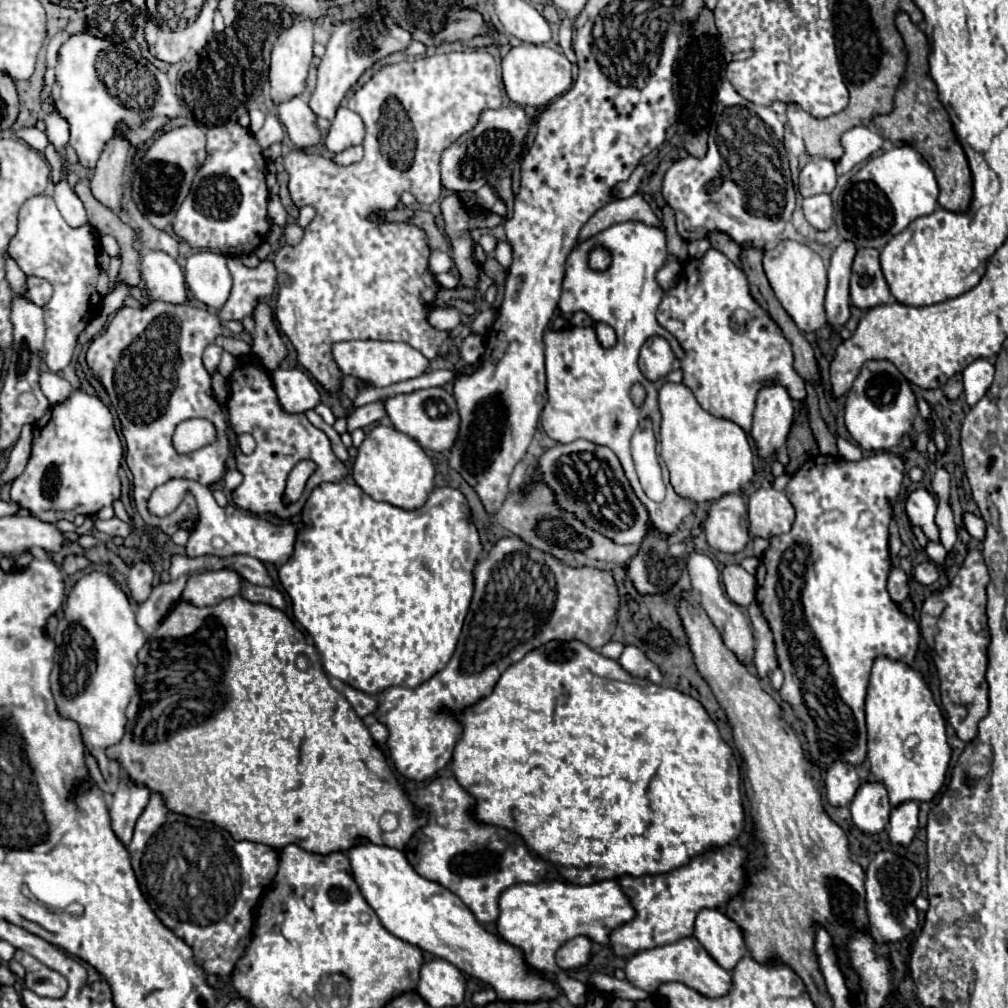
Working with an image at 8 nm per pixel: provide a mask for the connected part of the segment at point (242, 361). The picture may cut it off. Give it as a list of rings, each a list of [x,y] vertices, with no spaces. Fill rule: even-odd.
[[[254,354],[238,358],[236,370],[228,378],[228,394],[230,396],[226,408],[234,432],[248,432],[256,440],[256,450],[250,456],[244,456],[240,450],[236,450],[236,468],[244,476],[242,484],[232,492],[232,500],[238,508],[254,514],[268,512],[282,520],[290,520],[300,514],[306,498],[320,482],[340,482],[346,478],[346,464],[334,456],[328,436],[316,426],[312,426],[304,414],[284,412],[284,408],[278,404],[270,376],[264,372],[260,360]],[[300,460],[312,460],[316,464],[316,472],[308,478],[306,492],[302,492],[300,500],[290,506],[284,506],[282,492],[286,486],[286,478]]]

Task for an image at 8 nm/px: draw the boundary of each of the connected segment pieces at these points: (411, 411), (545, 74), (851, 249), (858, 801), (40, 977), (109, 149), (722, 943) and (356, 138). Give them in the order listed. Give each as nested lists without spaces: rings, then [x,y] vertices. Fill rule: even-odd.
[[[428,388],[428,390],[410,392],[410,394],[398,394],[394,398],[386,398],[384,406],[386,406],[386,412],[388,412],[394,428],[398,432],[404,432],[410,438],[414,438],[422,448],[434,450],[434,452],[446,452],[454,446],[454,440],[458,438],[458,420],[460,420],[460,416],[458,416],[456,400],[446,388]],[[428,400],[434,402],[438,412],[440,412],[436,418],[430,418],[426,414]]]
[[[520,44],[512,46],[502,58],[502,78],[506,94],[520,106],[546,106],[572,86],[572,64],[562,52],[548,48],[546,44]]]
[[[842,240],[832,252],[828,266],[828,290],[826,290],[826,316],[828,322],[838,328],[850,318],[850,270],[856,256],[856,244]]]
[[[876,780],[864,782],[850,802],[852,820],[866,834],[876,834],[884,830],[890,818],[890,810],[892,804],[888,800],[888,792],[884,784]]]
[[[16,950],[16,960],[26,968],[26,988],[36,992],[38,996],[46,996],[46,998],[60,998],[66,994],[68,990],[68,982],[62,974],[54,972],[52,968],[46,968],[42,962],[34,960],[34,956]]]
[[[114,138],[110,144],[106,144],[90,182],[94,198],[112,212],[120,210],[122,182],[128,178],[128,160],[128,144],[122,138]]]
[[[702,910],[696,918],[694,936],[726,970],[734,970],[734,964],[748,954],[742,928],[720,910]]]
[[[340,106],[336,112],[336,118],[332,120],[332,126],[324,138],[324,144],[330,152],[342,152],[346,148],[352,148],[356,144],[362,144],[364,140],[364,122],[362,118],[352,112],[346,106]]]

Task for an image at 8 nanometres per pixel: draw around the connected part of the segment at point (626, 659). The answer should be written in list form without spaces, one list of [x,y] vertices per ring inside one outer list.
[[[624,646],[624,652],[618,660],[624,670],[628,670],[632,676],[638,676],[638,678],[648,678],[650,682],[654,684],[660,684],[662,682],[662,674],[658,670],[658,666],[646,658],[646,654],[640,650],[640,648],[634,648],[634,646]]]

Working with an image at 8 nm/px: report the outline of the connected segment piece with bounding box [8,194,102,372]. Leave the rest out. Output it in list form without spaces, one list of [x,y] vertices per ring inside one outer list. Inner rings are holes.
[[[44,194],[34,196],[34,198],[26,200],[24,206],[20,208],[18,232],[8,244],[8,256],[12,260],[16,260],[16,264],[20,266],[20,270],[26,276],[40,276],[40,278],[48,280],[54,288],[54,296],[44,306],[44,318],[46,318],[44,362],[50,368],[50,372],[60,372],[70,364],[72,352],[74,352],[74,346],[78,342],[80,332],[86,328],[86,324],[92,320],[92,316],[98,316],[98,312],[100,312],[102,298],[96,292],[96,280],[98,280],[98,274],[100,274],[100,268],[98,268],[98,262],[96,262],[96,252],[98,252],[98,244],[96,244],[94,228],[90,224],[86,224],[82,228],[70,228],[64,222],[64,218],[60,216],[60,212],[58,212],[58,208],[56,208],[56,204],[50,196],[44,196]]]

